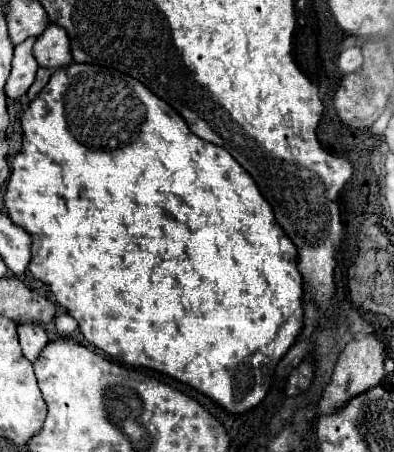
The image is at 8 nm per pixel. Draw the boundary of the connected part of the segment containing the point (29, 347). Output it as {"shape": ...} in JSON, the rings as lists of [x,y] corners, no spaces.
{"shape":[[[23,323],[19,325],[17,331],[19,331],[19,343],[23,349],[23,355],[35,363],[41,351],[45,349],[45,345],[49,343],[45,329],[39,323]]]}

